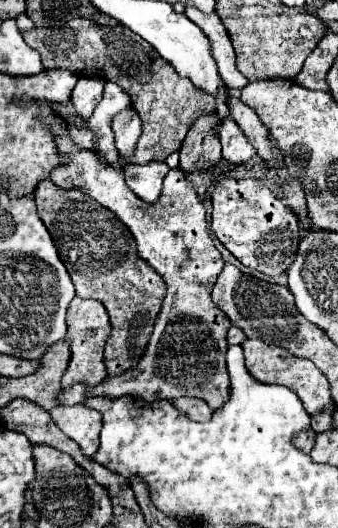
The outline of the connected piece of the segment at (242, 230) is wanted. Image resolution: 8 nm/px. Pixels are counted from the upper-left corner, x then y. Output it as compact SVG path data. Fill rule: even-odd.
M213 172L213 180L217 182L217 188L213 192L211 230L221 244L251 270L259 270L267 276L287 272L301 240L297 216L293 216L293 212L267 188L263 180L235 180L221 172Z

